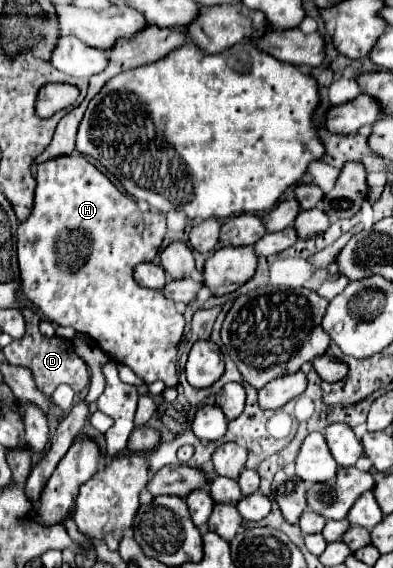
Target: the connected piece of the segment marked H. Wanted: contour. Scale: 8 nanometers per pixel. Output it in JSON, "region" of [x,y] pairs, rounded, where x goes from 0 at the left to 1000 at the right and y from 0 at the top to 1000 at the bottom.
{"region":[[[176,271],[176,275],[150,275],[150,278],[135,278],[135,282],[120,282],[120,285],[94,292],[89,359],[84,359],[84,370],[79,370],[74,384],[64,391],[53,391],[48,405],[43,405],[43,454],[48,454],[48,479],[53,479],[53,514],[64,518],[69,528],[79,528],[99,542],[99,549],[115,560],[125,560],[125,567],[135,567],[145,574],[181,574],[196,585],[221,588],[282,630],[293,630],[298,637],[328,644],[369,676],[384,676],[394,669],[415,669],[420,680],[440,683],[440,680],[450,680],[450,606],[455,606],[455,599],[466,592],[466,577],[471,577],[466,553],[455,553],[445,535],[435,528],[425,528],[405,511],[359,507],[338,493],[338,482],[333,482],[338,472],[354,461],[384,461],[394,454],[394,447],[405,444],[415,415],[420,415],[420,380],[394,377],[394,373],[359,373],[349,366],[349,359],[318,338],[293,331],[288,320],[272,310],[262,310],[237,289],[226,289],[206,271]]]}

